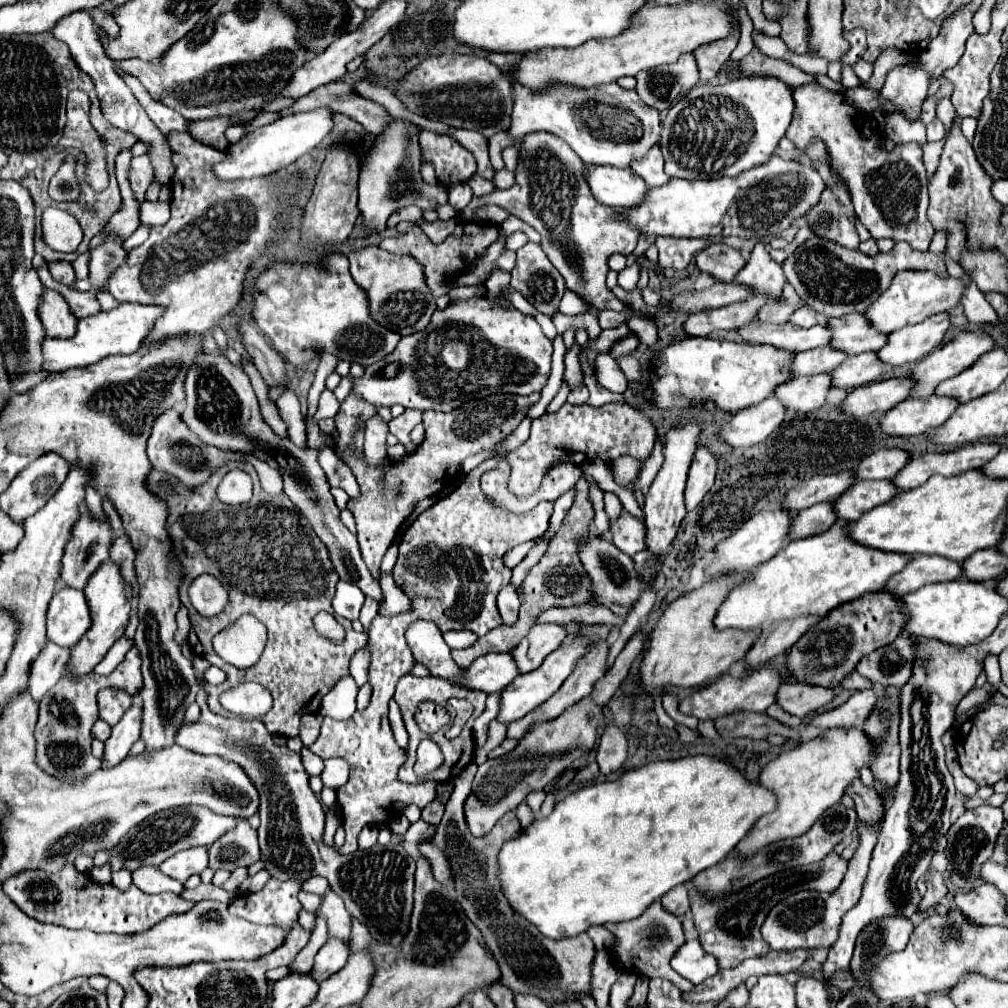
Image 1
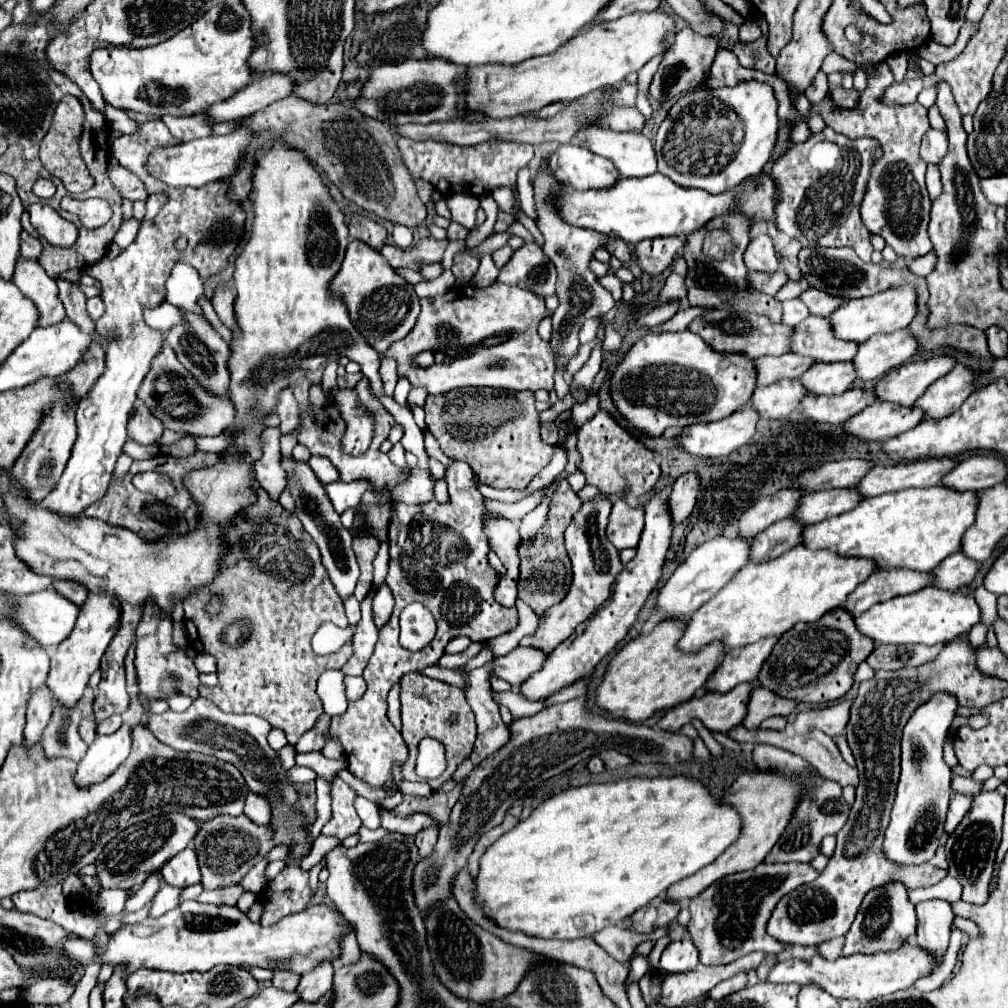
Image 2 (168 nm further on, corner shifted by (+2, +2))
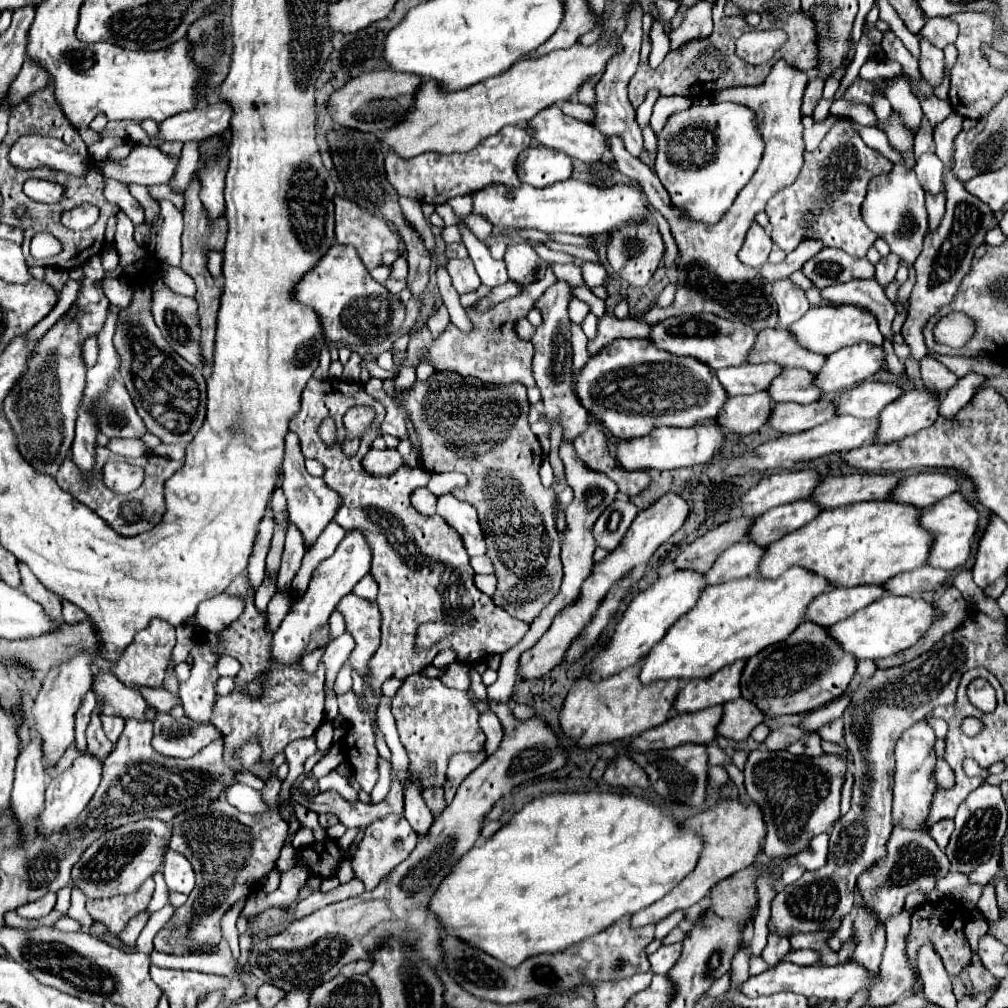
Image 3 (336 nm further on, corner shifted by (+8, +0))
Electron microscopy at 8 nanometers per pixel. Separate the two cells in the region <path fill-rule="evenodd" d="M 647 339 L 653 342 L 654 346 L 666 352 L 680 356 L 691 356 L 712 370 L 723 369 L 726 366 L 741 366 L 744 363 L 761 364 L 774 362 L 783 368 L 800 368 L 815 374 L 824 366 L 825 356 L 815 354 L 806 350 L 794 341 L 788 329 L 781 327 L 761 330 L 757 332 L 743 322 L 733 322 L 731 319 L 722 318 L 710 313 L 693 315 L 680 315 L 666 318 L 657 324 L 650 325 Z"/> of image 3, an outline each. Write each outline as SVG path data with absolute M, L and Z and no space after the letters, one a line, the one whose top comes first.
M700 313L666 318L657 324L650 325L647 339L660 350L678 357L691 356L715 371L729 365L741 366L747 363L758 334L759 332L743 322L733 322L731 319L715 314Z
M781 327L761 330L747 359L749 364L774 362L783 368L800 368L815 374L824 366L825 356L806 350L794 341L788 329Z

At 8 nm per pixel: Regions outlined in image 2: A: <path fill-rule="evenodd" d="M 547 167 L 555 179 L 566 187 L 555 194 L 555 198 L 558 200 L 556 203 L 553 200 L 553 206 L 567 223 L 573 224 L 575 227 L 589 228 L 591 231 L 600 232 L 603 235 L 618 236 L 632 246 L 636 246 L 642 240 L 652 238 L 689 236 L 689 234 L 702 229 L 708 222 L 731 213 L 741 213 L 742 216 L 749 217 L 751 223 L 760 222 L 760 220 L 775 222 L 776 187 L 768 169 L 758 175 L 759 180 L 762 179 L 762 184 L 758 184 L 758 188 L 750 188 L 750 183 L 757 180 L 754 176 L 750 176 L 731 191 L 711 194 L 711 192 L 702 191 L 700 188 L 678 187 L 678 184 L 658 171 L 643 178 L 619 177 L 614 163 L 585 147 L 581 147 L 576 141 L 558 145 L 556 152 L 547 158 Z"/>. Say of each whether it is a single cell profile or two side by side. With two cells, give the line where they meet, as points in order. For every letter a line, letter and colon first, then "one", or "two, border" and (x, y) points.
A: two, border (621, 177), (609, 188), (598, 190), (592, 188), (581, 190), (570, 186), (566, 188)

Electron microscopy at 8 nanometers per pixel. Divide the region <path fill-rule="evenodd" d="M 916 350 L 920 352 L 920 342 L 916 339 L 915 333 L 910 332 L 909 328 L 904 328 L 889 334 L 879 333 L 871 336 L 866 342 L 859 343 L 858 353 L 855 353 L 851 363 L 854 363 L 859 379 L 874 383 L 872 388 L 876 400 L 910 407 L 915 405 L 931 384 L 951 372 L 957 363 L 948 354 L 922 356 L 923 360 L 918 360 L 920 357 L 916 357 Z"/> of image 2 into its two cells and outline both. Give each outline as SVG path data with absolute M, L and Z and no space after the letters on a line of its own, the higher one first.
M904 328L889 334L879 333L859 343L858 353L855 353L851 363L854 363L859 379L874 383L888 371L916 358L916 350L920 352L920 342L915 333Z
M948 354L919 358L906 361L874 382L876 400L913 406L931 384L951 372L957 363Z

